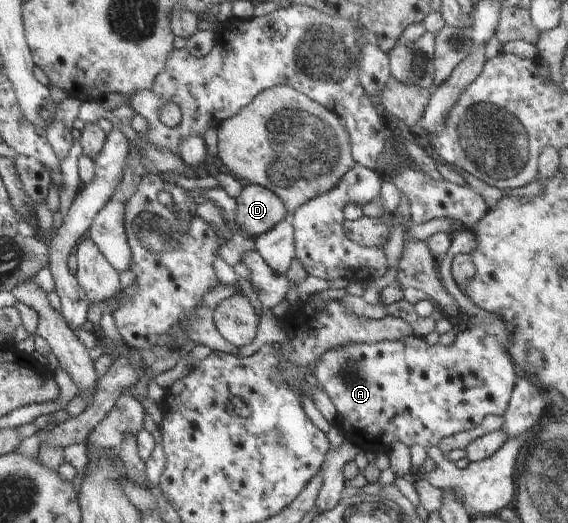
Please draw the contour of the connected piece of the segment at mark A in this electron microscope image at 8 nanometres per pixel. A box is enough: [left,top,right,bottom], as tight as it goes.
[312,230,517,453]

